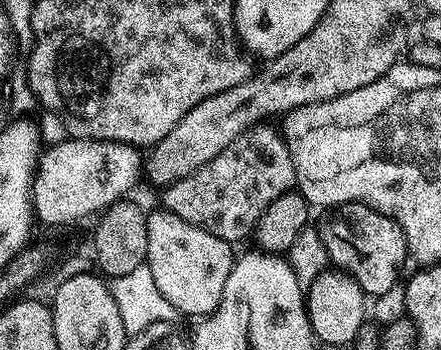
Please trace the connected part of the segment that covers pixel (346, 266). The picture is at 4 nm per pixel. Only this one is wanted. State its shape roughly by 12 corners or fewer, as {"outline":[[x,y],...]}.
{"outline":[[345,202],[320,226],[331,263],[367,296],[408,262],[394,218]]}

